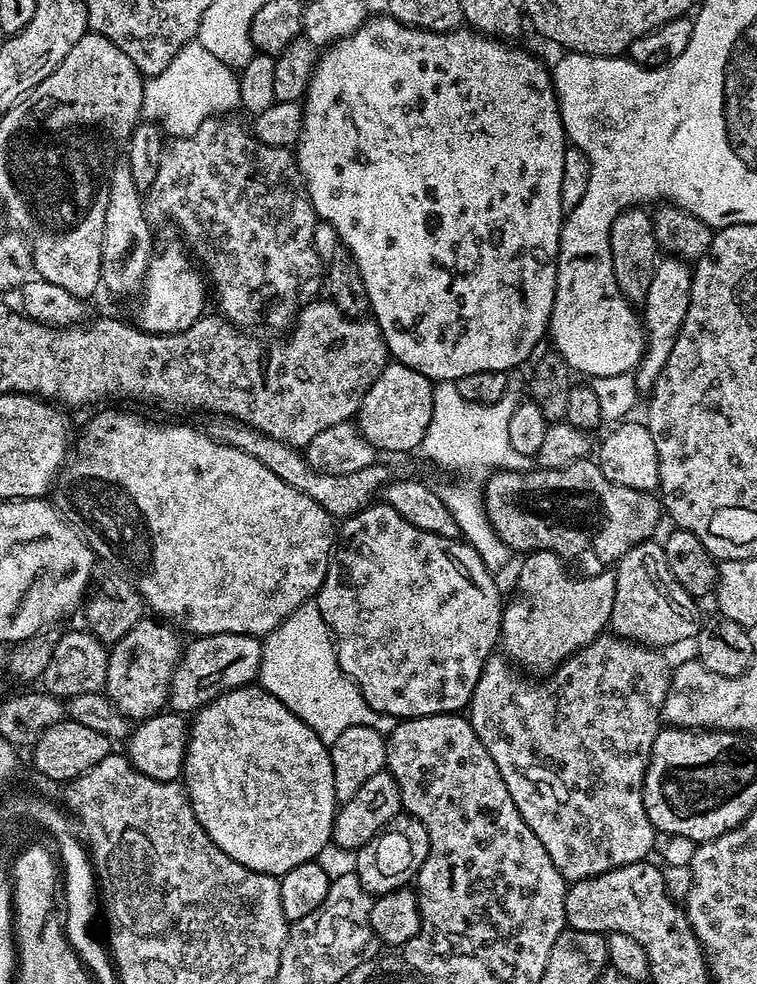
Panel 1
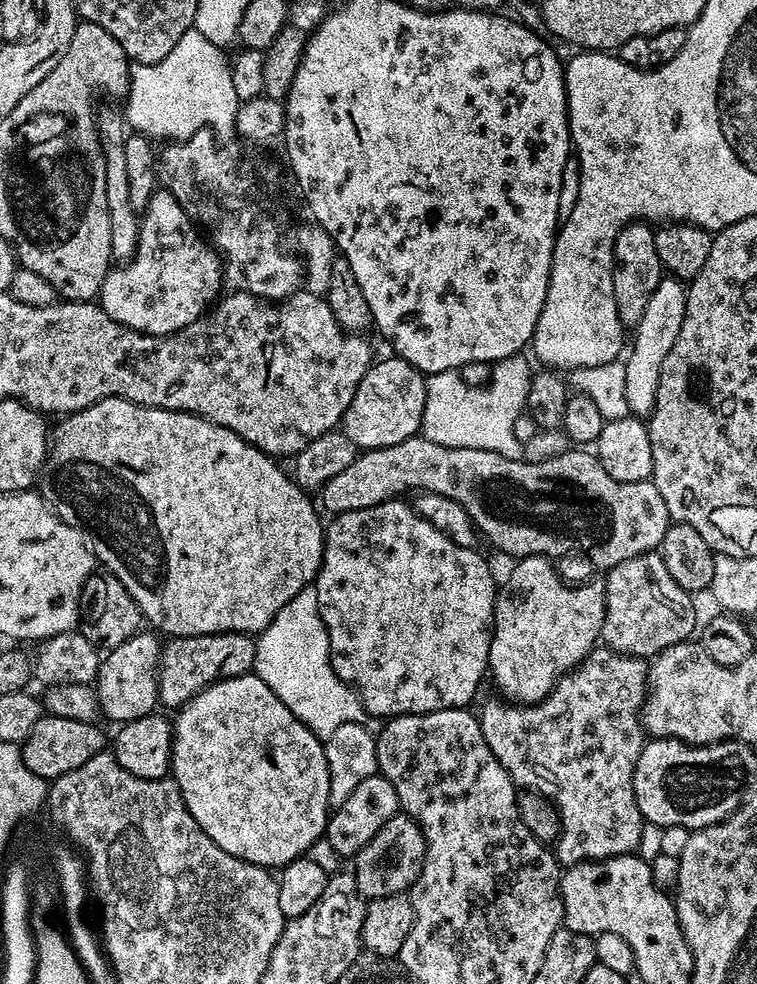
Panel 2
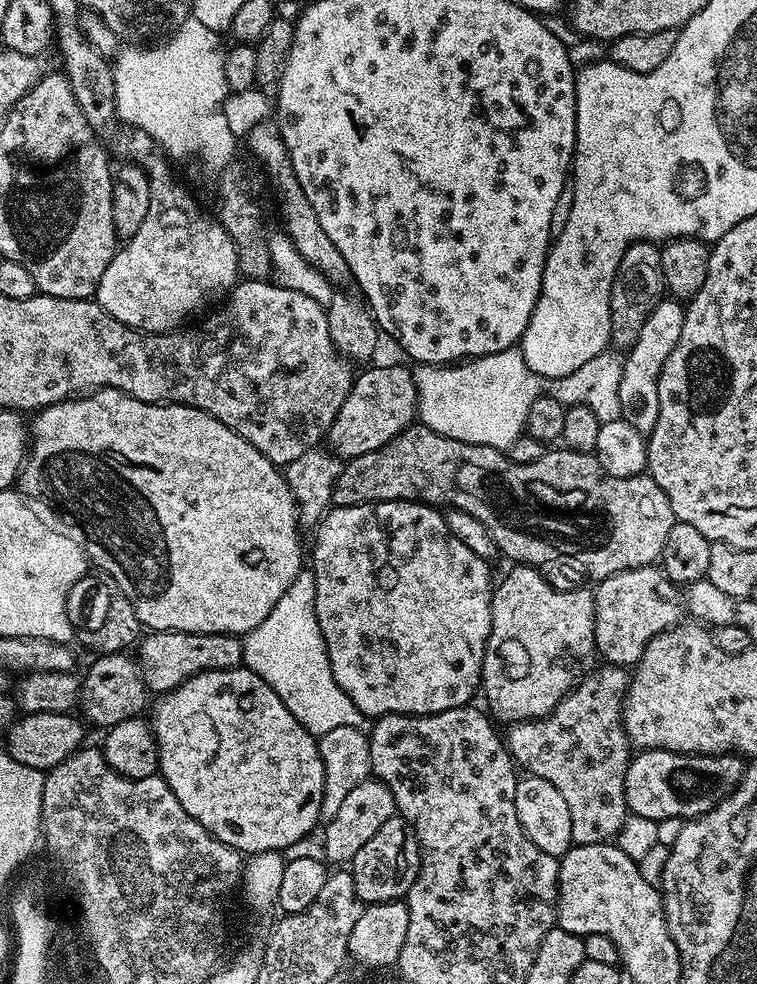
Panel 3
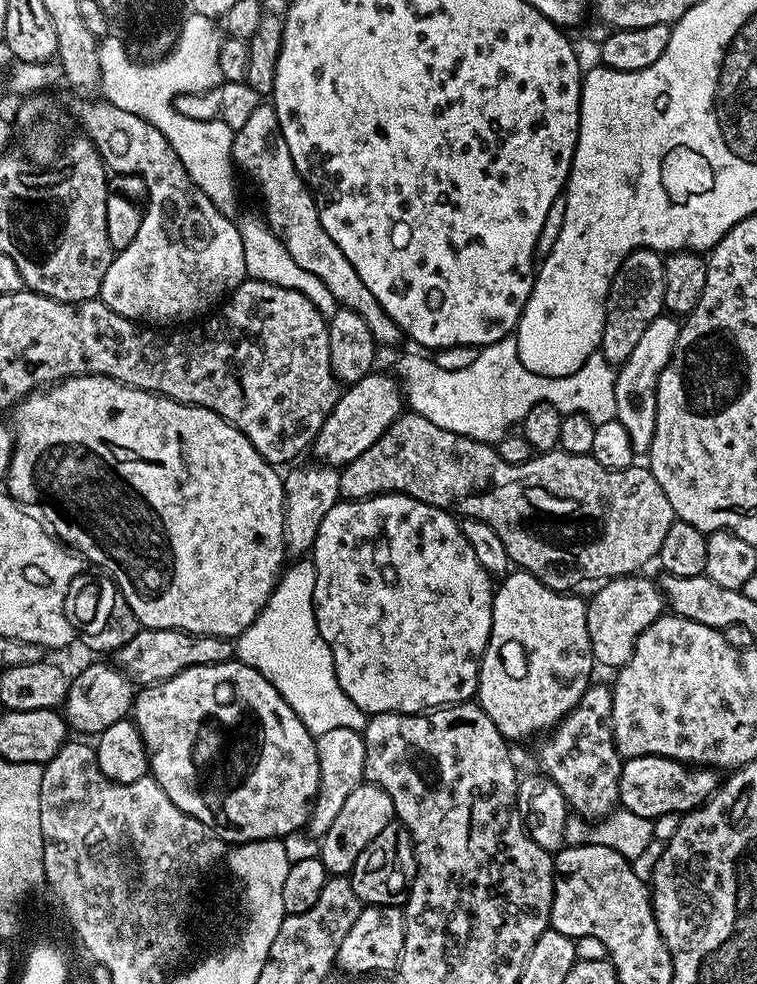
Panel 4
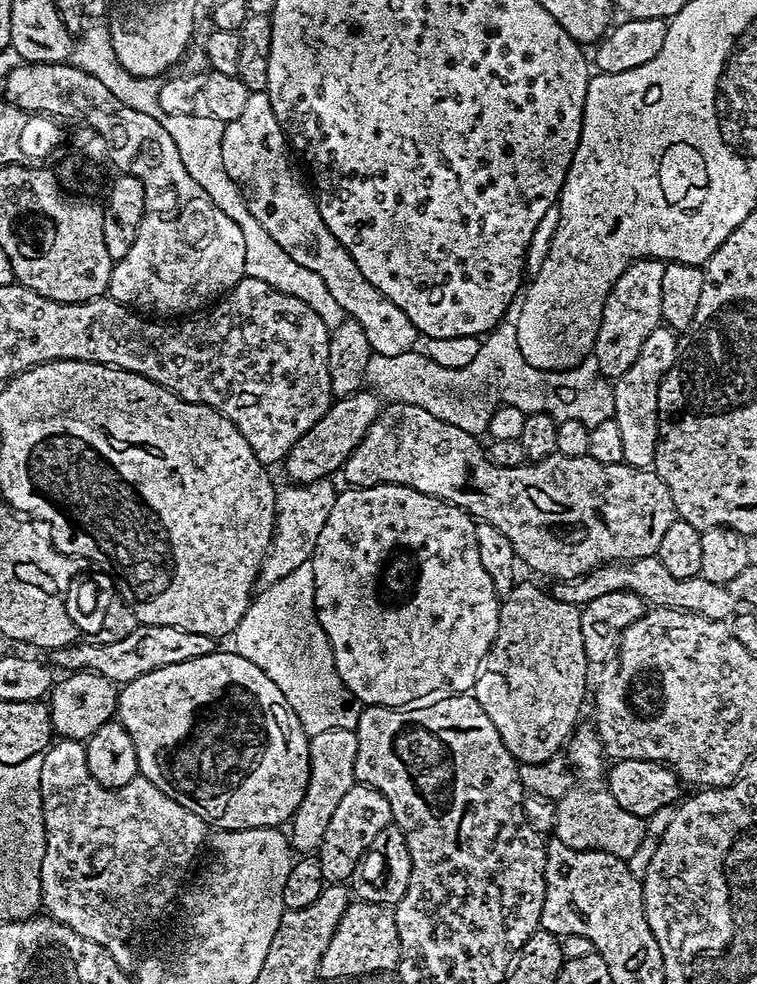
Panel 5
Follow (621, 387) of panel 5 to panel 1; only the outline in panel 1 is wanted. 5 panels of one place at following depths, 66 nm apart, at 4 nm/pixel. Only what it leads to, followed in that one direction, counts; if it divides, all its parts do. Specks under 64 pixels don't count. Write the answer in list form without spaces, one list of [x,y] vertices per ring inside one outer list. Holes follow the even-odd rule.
[[[664,258],[657,263],[650,290],[646,290],[642,305],[644,353],[634,369],[637,393],[651,393],[654,382],[658,382],[658,374],[662,374],[662,366],[666,366],[666,358],[670,358],[670,350],[674,350],[674,342],[682,330],[682,322],[690,306],[691,289],[692,268],[685,261],[679,258]]]

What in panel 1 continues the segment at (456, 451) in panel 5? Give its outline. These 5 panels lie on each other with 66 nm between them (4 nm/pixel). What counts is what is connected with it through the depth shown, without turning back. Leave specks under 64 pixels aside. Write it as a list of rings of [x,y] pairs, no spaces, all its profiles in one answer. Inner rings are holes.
[[[216,418],[213,421],[213,424],[207,425],[206,428],[208,435],[212,439],[220,441],[221,444],[234,446],[238,450],[258,458],[258,462],[262,462],[262,466],[266,466],[266,470],[274,470],[274,474],[278,474],[278,478],[282,478],[282,482],[286,482],[290,486],[297,488],[300,492],[305,492],[310,498],[314,498],[314,502],[318,502],[318,506],[322,506],[322,510],[326,510],[328,515],[333,518],[347,518],[354,515],[355,512],[361,512],[363,508],[369,507],[383,493],[386,485],[389,483],[390,475],[388,476],[388,468],[383,462],[362,466],[362,470],[354,470],[350,474],[322,474],[321,472],[314,472],[311,466],[309,466],[307,459],[300,458],[300,460],[296,460],[296,456],[298,456],[297,449],[291,448],[289,444],[278,442],[276,438],[270,438],[266,434],[262,434],[258,430],[254,430],[237,420]],[[585,458],[561,468],[533,467],[532,472],[521,470],[505,472],[496,470],[482,487],[484,516],[490,522],[498,538],[513,553],[529,552],[584,552],[589,548],[600,560],[618,562],[634,546],[653,535],[656,523],[662,517],[657,497],[650,492],[630,490],[630,486],[618,486],[602,474],[599,463]]]

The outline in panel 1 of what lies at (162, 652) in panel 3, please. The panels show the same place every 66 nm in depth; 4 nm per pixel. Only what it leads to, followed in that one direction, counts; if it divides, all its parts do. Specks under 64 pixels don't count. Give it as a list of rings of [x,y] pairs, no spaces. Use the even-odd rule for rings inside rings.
[[[246,634],[197,636],[183,645],[180,660],[172,675],[170,708],[181,714],[195,714],[214,698],[235,688],[247,688],[259,677],[263,643]]]

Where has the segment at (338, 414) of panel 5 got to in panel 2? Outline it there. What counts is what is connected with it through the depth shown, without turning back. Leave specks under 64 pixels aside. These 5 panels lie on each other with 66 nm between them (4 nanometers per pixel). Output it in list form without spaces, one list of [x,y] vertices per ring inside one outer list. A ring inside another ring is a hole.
[[[388,354],[385,360],[377,359],[358,382],[354,402],[344,411],[342,431],[349,444],[360,450],[385,448],[417,435],[424,420],[427,385],[425,373],[399,356]]]

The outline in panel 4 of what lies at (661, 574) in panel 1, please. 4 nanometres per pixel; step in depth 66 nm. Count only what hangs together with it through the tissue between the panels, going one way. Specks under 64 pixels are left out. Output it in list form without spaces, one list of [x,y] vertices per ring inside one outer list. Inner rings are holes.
[[[633,574],[631,576],[613,576],[601,583],[600,588],[593,594],[592,600],[587,601],[588,613],[586,614],[586,630],[590,634],[590,650],[593,661],[604,668],[619,670],[626,662],[630,662],[632,651],[636,645],[636,640],[660,616],[665,615],[666,601],[659,583],[647,580],[644,574]]]

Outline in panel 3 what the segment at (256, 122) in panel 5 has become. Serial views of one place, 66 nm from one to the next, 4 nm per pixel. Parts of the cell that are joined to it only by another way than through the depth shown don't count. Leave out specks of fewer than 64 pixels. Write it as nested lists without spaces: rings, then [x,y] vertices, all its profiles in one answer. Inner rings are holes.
[[[271,119],[264,120],[250,130],[246,137],[246,143],[248,143],[249,150],[264,163],[262,168],[271,187],[273,184],[280,191],[280,216],[284,219],[282,228],[292,239],[294,246],[298,246],[298,252],[302,254],[302,258],[306,258],[306,262],[310,262],[320,272],[323,272],[324,277],[333,286],[344,286],[344,283],[349,283],[350,273],[346,266],[346,258],[342,258],[342,254],[338,254],[338,246],[334,246],[334,242],[330,242],[330,238],[326,238],[326,230],[322,230],[322,222],[318,222],[318,214],[314,214],[314,206],[310,206],[306,194],[294,174],[279,126]]]

